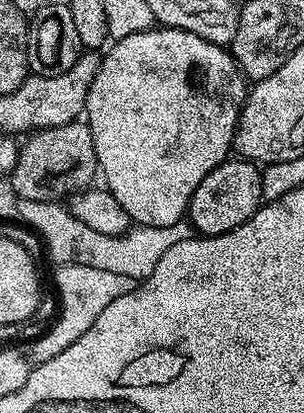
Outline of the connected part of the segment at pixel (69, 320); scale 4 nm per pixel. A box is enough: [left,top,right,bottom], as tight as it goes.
[25,264,137,366]

